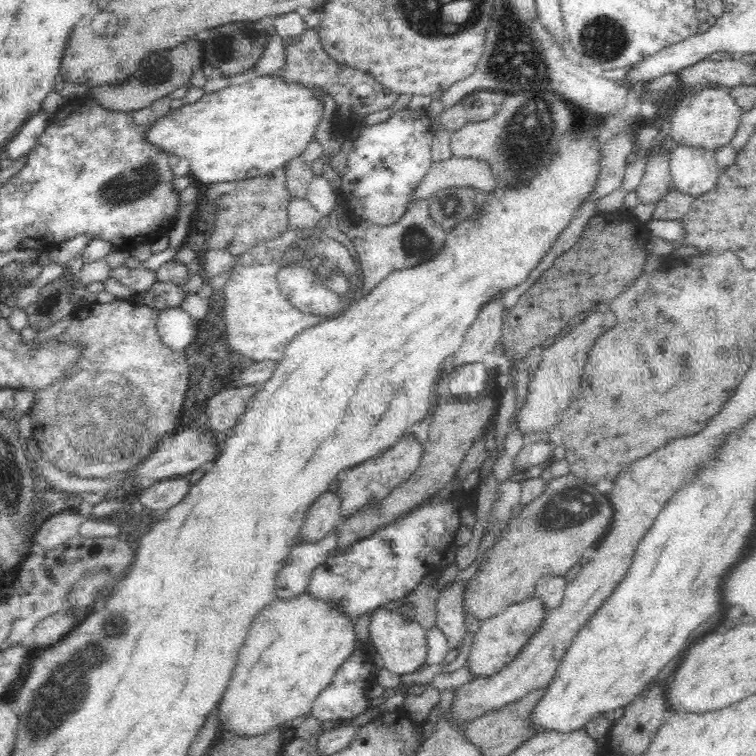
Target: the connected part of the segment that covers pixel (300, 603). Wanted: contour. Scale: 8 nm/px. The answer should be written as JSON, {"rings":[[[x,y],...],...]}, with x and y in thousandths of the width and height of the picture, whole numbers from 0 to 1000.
{"rings":[[[406,783],[381,794],[360,794],[331,824],[302,907],[287,931],[291,955],[286,979],[296,968],[315,974],[339,974],[357,968],[365,960],[381,962],[390,950],[405,947],[418,922],[439,902],[444,886],[460,873],[466,861],[475,856],[468,825],[462,817],[451,812],[443,799],[421,794]]]}

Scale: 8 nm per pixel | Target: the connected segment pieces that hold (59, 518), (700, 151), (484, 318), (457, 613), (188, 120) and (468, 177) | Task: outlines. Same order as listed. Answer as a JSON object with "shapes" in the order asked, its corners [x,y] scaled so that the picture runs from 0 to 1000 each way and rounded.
{"shapes":[[[[83,675],[69,683],[58,680],[58,690],[48,704],[44,718],[49,717],[58,728],[69,728],[85,720],[87,714],[98,712],[108,690],[106,677],[98,675]]],[[[896,190],[886,198],[885,212],[889,250],[917,261],[926,259],[947,246],[954,225],[948,221],[946,202],[929,194]]],[[[659,388],[652,396],[638,403],[622,434],[616,438],[612,454],[602,466],[601,485],[614,480],[638,479],[642,468],[660,452],[667,418],[667,388]]],[[[619,769],[598,770],[585,778],[577,792],[575,828],[587,837],[597,860],[606,860],[616,844],[611,800],[618,772]]],[[[354,98],[354,101],[341,101],[317,112],[303,111],[294,119],[270,123],[262,135],[257,135],[257,138],[243,138],[241,143],[226,146],[220,153],[205,157],[202,165],[189,177],[189,183],[198,190],[202,190],[202,193],[213,196],[220,204],[226,204],[234,209],[246,209],[247,214],[250,214],[250,231],[269,246],[279,241],[307,241],[307,238],[332,237],[340,233],[349,233],[365,225],[365,222],[370,222],[370,220],[376,221],[378,214],[384,214],[386,209],[392,209],[394,204],[399,204],[402,196],[407,193],[407,188],[415,185],[415,172],[418,172],[418,167],[421,167],[421,161],[423,161],[423,156],[426,156],[426,143],[429,143],[429,138],[415,130],[413,116],[407,119],[407,116],[399,114],[396,108],[381,111],[376,108],[374,103],[368,98]]],[[[595,208],[574,213],[544,254],[544,269],[566,265],[574,254],[593,247],[624,247],[646,254],[656,246],[653,229],[642,212]]]]}

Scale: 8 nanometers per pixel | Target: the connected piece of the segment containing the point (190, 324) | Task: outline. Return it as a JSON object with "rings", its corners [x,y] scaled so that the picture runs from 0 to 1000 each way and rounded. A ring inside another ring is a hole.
{"rings":[[[238,405],[210,410],[208,438],[218,458],[225,463],[241,464],[242,468],[262,439],[258,425]]]}

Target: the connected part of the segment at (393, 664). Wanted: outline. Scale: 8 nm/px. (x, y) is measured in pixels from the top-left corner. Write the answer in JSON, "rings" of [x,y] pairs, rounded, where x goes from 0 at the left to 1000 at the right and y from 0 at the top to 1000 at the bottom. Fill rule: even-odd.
{"rings":[[[499,803],[491,808],[488,844],[496,854],[500,878],[524,892],[556,886],[565,866],[565,833],[554,824],[536,820],[521,803]]]}

